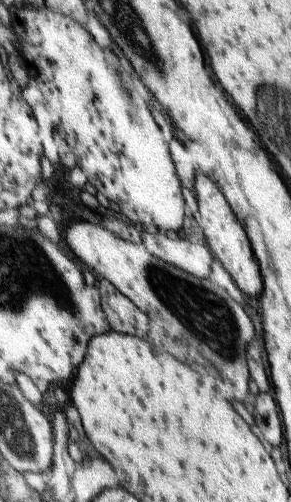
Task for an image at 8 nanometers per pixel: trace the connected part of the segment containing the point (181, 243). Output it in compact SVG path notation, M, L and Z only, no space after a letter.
M152 229L141 232L140 239L140 245L158 261L164 261L200 279L208 278L212 265L212 253L208 247L186 239L170 239L164 231Z

